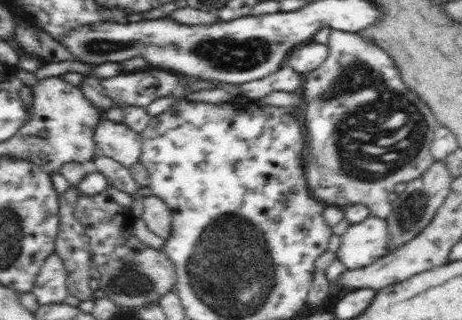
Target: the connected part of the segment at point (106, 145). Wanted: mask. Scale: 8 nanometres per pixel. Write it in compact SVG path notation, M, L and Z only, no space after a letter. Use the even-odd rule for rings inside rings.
M100 119L94 130L96 150L124 165L127 169L139 162L142 154L142 135L128 125Z

